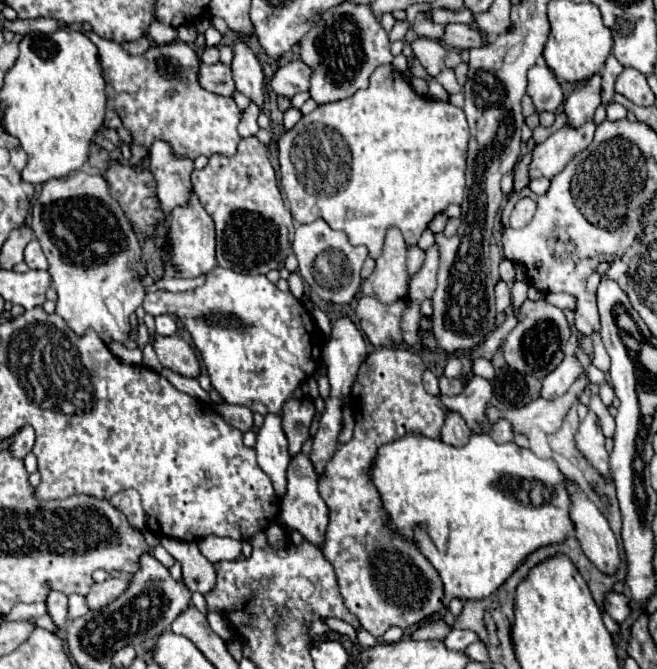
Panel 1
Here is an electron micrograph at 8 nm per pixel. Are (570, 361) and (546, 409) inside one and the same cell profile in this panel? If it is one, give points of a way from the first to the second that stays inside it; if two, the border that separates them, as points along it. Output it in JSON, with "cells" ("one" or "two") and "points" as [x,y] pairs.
{"cells":"two","points":[[541,397],[543,399],[553,400],[557,399],[558,396],[563,396],[570,389],[570,386],[583,374]]}

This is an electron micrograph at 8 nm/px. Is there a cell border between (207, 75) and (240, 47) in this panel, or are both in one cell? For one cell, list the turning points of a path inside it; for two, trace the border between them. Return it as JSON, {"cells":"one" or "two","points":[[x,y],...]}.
{"cells":"two","points":[[231,65],[231,71],[236,90]]}

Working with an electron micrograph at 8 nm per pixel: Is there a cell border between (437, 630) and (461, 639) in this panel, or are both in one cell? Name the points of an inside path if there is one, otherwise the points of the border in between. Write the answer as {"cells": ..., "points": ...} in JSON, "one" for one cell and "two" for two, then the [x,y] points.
{"cells":"two","points":[[443,641],[446,639],[446,636],[449,635],[451,627]]}

